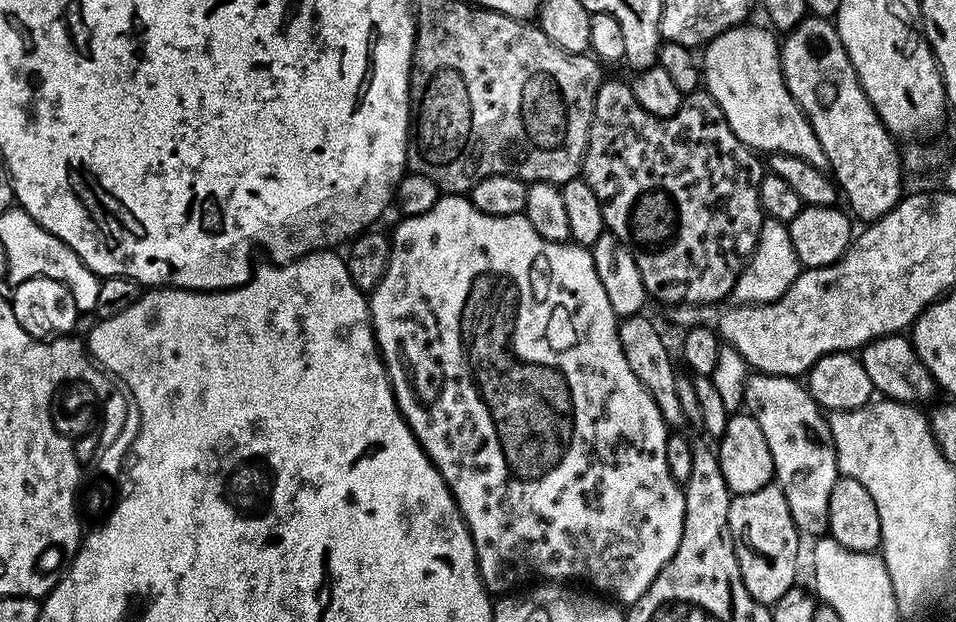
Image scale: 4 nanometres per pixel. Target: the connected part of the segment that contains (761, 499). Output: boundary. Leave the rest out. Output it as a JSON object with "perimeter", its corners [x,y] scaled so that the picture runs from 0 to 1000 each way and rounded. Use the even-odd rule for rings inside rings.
{"perimeter":[[[809,775],[789,788],[789,794],[767,797],[762,828],[762,850],[772,897],[776,936],[792,968],[806,974],[834,937],[833,905],[837,900],[839,859],[826,833],[822,794]]]}

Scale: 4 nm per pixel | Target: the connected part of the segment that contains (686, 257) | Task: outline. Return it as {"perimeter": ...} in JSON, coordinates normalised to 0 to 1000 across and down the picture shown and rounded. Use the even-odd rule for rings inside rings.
{"perimeter":[[[636,127],[629,133],[617,196],[609,288],[626,317],[633,368],[660,397],[675,471],[681,481],[683,476],[698,492],[749,492],[765,477],[801,352],[795,331],[795,288],[799,281],[796,252],[764,209],[759,183],[740,146],[719,150],[703,186],[682,186],[667,170],[656,133]]]}

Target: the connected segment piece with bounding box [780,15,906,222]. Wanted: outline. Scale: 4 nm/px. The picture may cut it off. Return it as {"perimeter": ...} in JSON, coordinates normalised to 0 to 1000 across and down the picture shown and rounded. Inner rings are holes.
{"perimeter":[[[846,24],[836,42],[823,53],[816,71],[816,111],[820,116],[820,130],[826,151],[845,188],[856,228],[860,228],[860,241],[866,256],[866,270],[882,320],[883,315],[887,320],[886,333],[890,346],[896,355],[900,352],[904,354],[903,357],[911,357],[921,354],[931,338],[935,338],[935,331],[942,322],[947,307],[945,302],[948,277],[944,268],[944,244],[942,240],[937,240],[938,227],[906,158],[897,132],[897,119],[874,51],[873,37],[866,29]]]}

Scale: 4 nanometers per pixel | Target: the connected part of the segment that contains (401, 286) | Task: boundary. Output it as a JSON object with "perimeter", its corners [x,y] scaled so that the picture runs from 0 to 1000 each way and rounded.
{"perimeter":[[[485,312],[461,314],[460,322],[454,325],[454,331],[450,331],[450,338],[446,338],[446,344],[425,347],[417,357],[419,360],[411,373],[408,373],[410,413],[404,428],[404,441],[400,441],[400,453],[395,453],[395,460],[387,473],[385,486],[385,502],[389,508],[389,535],[393,540],[397,574],[402,579],[402,593],[405,595],[410,616],[410,632],[414,641],[416,659],[423,667],[424,678],[429,685],[431,696],[435,699],[435,707],[441,717],[441,723],[452,738],[452,748],[462,762],[462,768],[473,791],[479,820],[492,852],[492,865],[496,871],[498,902],[506,944],[515,955],[531,955],[539,947],[536,945],[539,939],[547,941],[552,936],[547,936],[547,932],[552,932],[555,926],[562,926],[560,931],[565,936],[612,932],[616,939],[616,942],[614,941],[616,947],[622,949],[650,973],[665,971],[667,961],[672,961],[672,955],[676,955],[676,949],[680,949],[680,936],[684,936],[684,929],[688,929],[692,910],[697,910],[701,904],[701,897],[705,897],[705,884],[709,884],[709,871],[713,865],[713,846],[718,833],[718,801],[712,773],[704,768],[701,762],[701,749],[697,749],[697,711],[701,699],[701,690],[695,680],[684,640],[680,640],[680,633],[672,621],[672,614],[667,614],[667,608],[663,608],[663,595],[659,595],[659,582],[655,582],[655,569],[651,569],[651,556],[646,543],[646,510],[638,492],[638,479],[634,479],[634,465],[630,461],[630,453],[626,449],[626,434],[621,428],[618,404],[601,389],[567,383],[567,376],[563,376],[563,370],[559,370],[559,363],[554,363],[552,349],[547,344],[542,347],[504,344],[494,330],[493,320]]]}

